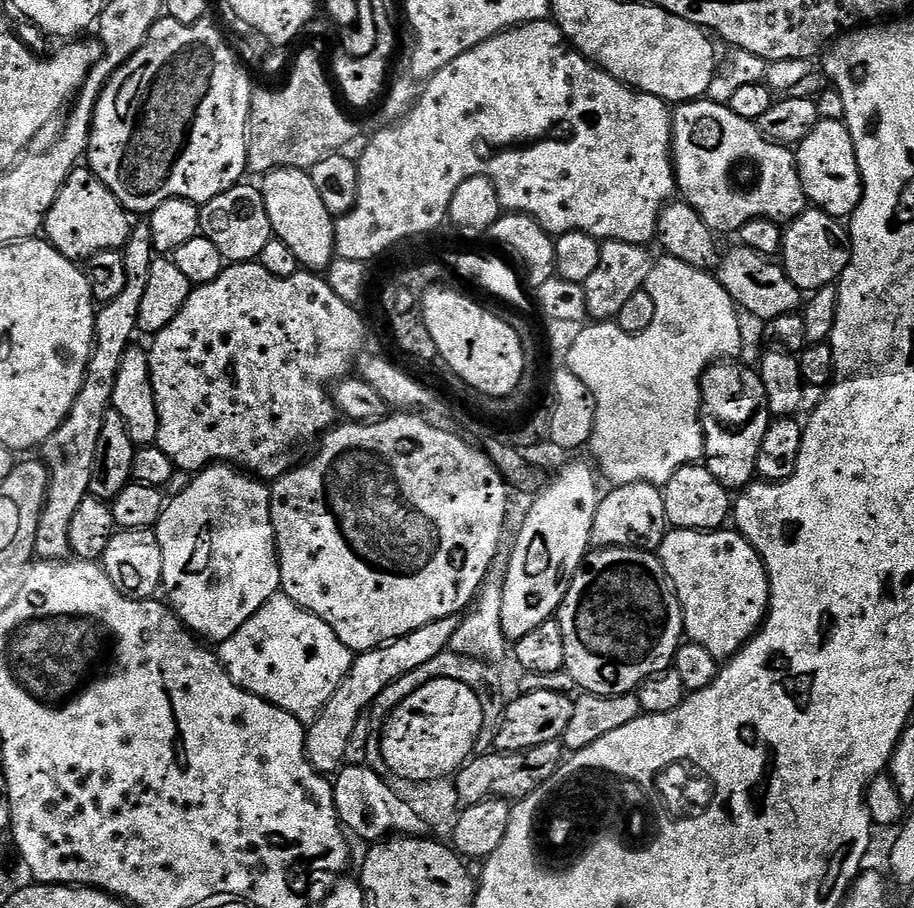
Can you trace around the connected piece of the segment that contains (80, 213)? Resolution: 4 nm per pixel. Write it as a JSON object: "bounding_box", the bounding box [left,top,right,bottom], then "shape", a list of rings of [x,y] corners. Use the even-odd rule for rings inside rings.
{"bounding_box":[43,166,134,262],"shape":[[[78,166],[68,175],[54,206],[44,219],[43,235],[68,260],[87,262],[99,252],[114,252],[127,244],[134,224],[123,206],[87,166]]]}

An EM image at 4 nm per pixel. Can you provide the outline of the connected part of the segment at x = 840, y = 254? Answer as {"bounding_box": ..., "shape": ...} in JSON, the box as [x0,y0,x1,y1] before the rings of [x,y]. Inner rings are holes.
{"bounding_box":[780,208,852,294],"shape":[[[810,208],[785,227],[780,251],[782,267],[801,292],[813,294],[826,286],[835,285],[845,272],[852,257],[851,237],[845,225],[843,228],[841,224],[839,219],[826,215],[820,209]]]}

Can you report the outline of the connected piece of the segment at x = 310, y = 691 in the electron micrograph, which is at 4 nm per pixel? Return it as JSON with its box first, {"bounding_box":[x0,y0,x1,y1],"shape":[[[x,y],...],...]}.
{"bounding_box":[218,594,354,726],"shape":[[[283,594],[269,598],[231,638],[223,641],[219,645],[218,655],[220,663],[239,688],[245,688],[266,703],[286,710],[305,726],[313,724],[320,711],[330,702],[354,659],[354,653],[336,637],[330,626],[326,626],[326,622],[322,622],[322,618],[298,607],[289,596]]]}

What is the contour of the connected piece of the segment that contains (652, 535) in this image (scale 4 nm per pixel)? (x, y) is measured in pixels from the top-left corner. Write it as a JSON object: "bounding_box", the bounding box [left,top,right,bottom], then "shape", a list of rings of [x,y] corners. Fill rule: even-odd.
{"bounding_box":[592,484,670,553],"shape":[[[622,484],[611,489],[613,492],[604,492],[600,497],[600,504],[594,514],[592,527],[592,544],[597,549],[601,548],[638,548],[642,552],[655,553],[664,536],[670,531],[666,518],[663,491],[654,484]]]}

